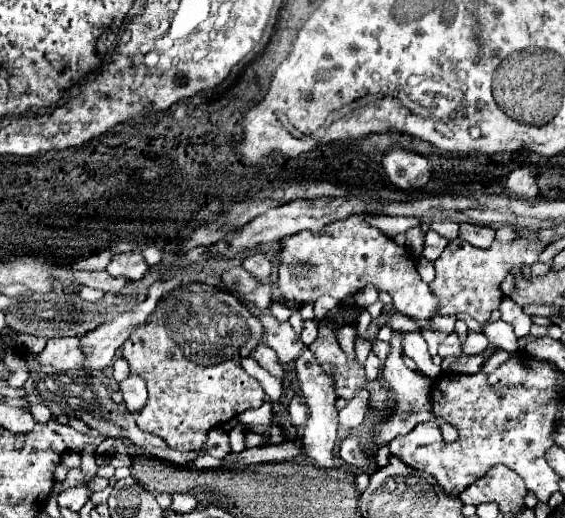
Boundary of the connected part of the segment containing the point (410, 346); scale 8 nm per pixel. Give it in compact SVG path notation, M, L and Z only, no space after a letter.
M409 332L409 334L405 334L405 336L403 336L403 350L405 350L405 354L417 364L417 368L419 368L427 378L437 378L437 376L443 372L441 366L435 366L435 364L433 364L421 332Z

